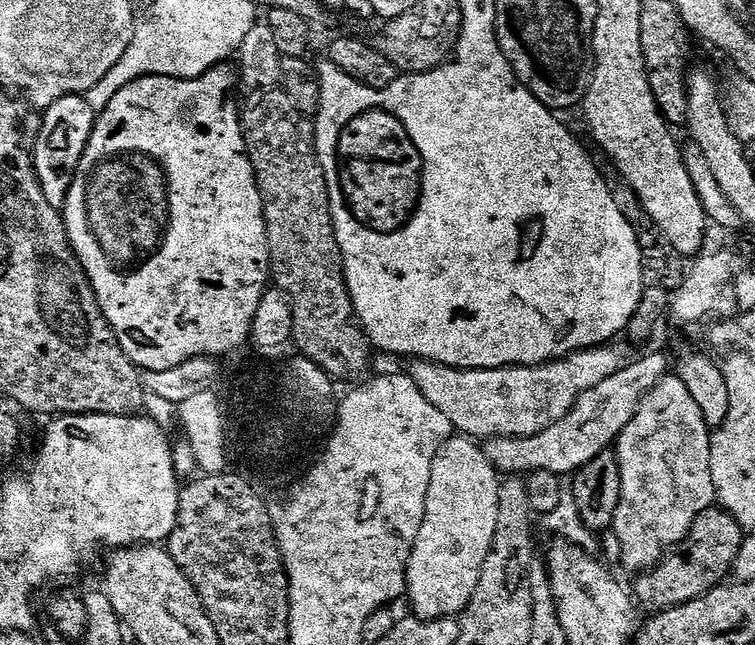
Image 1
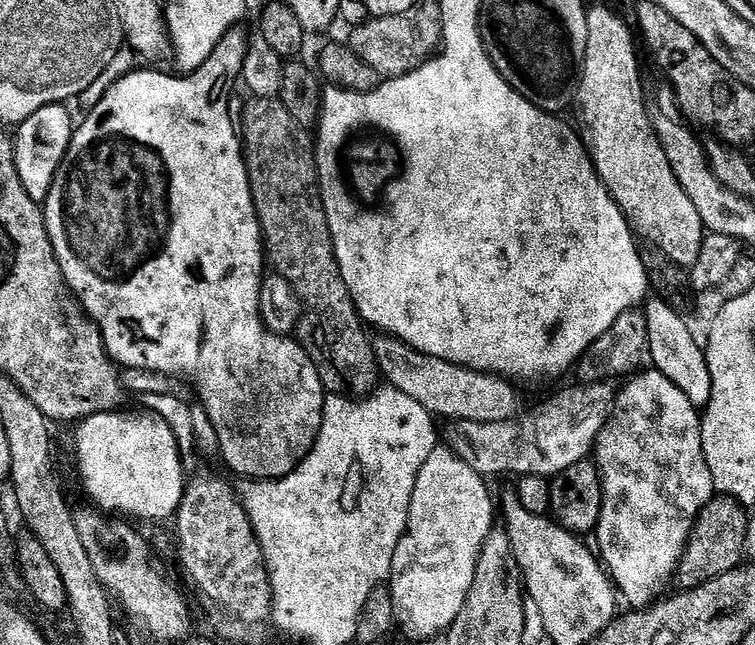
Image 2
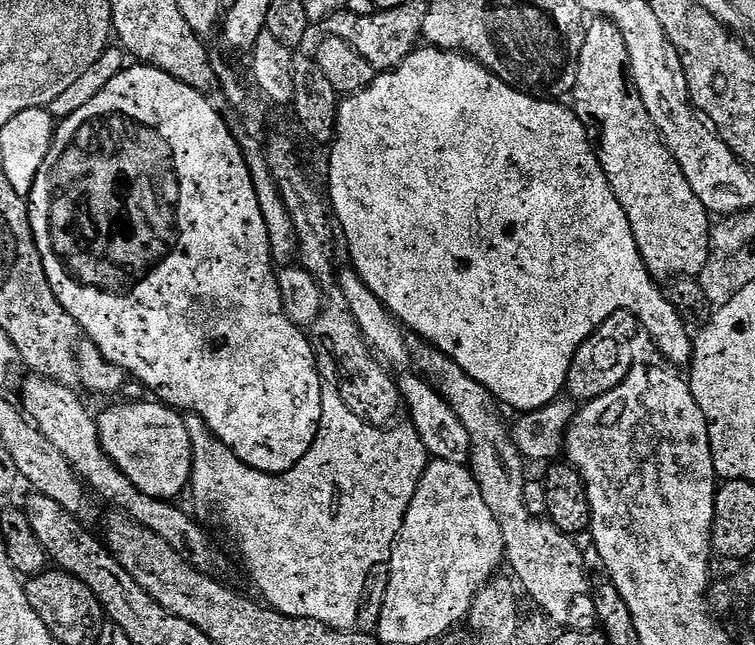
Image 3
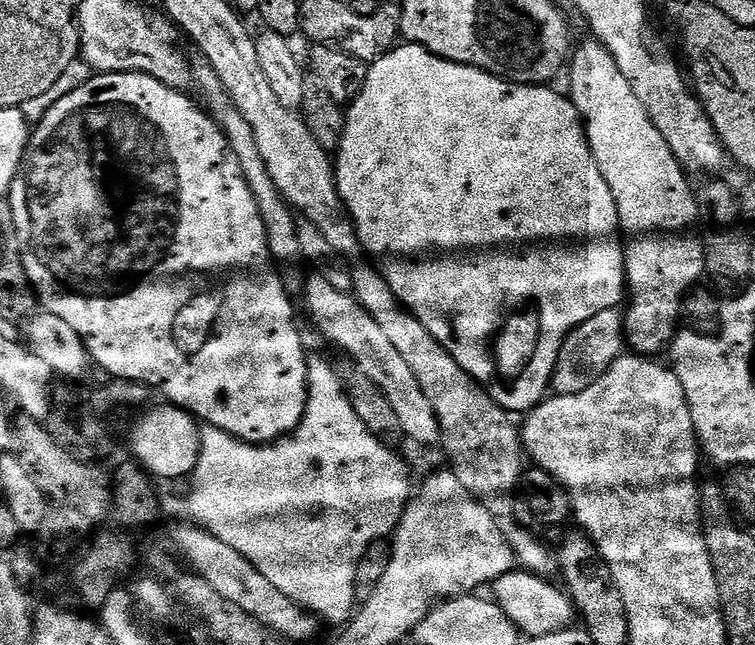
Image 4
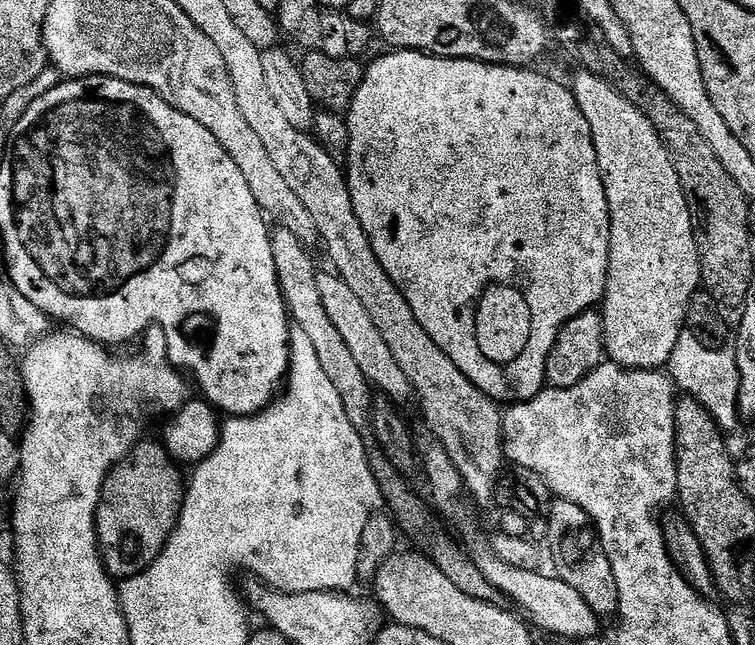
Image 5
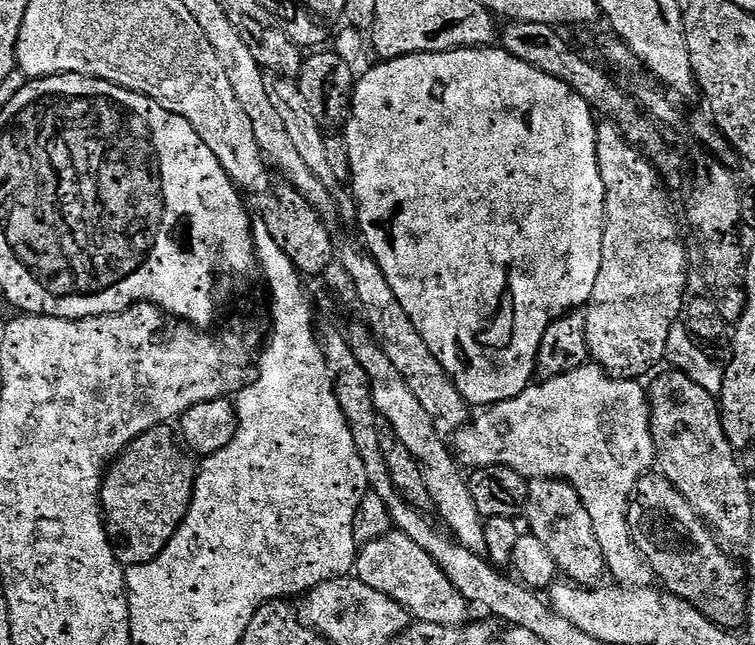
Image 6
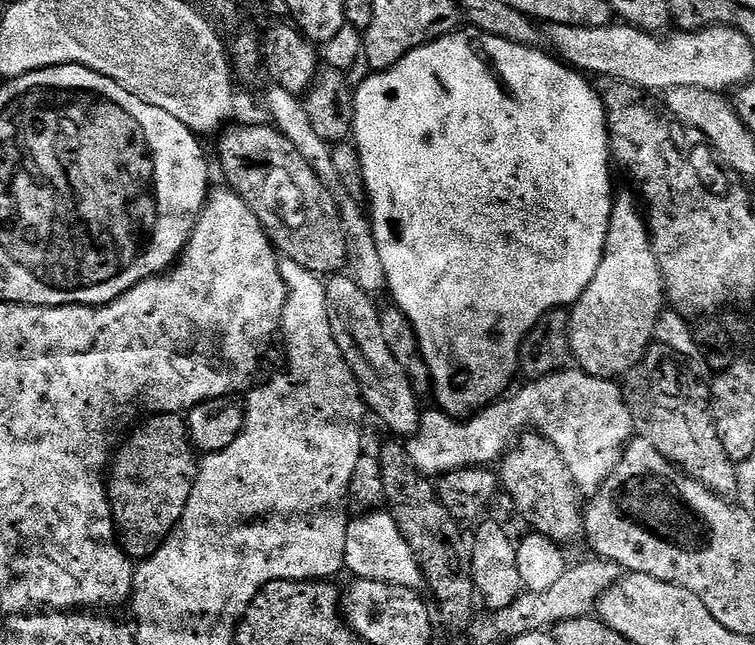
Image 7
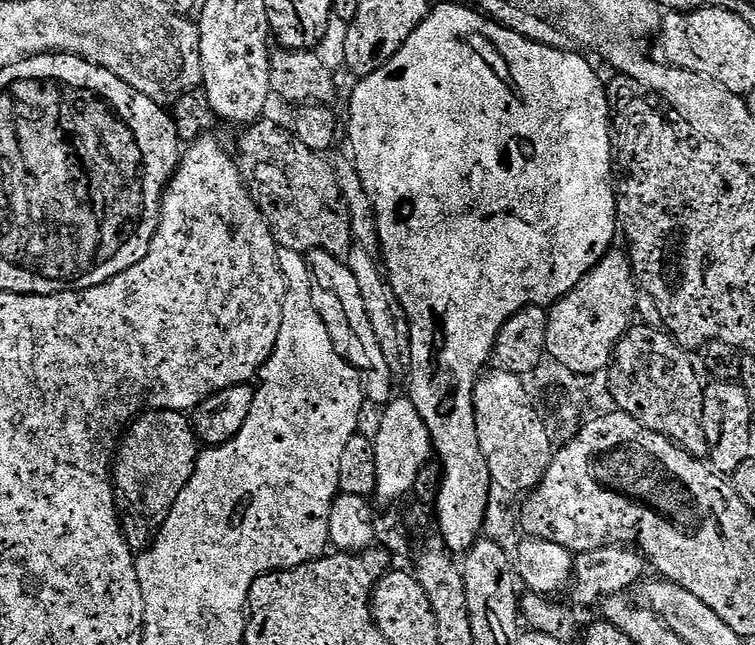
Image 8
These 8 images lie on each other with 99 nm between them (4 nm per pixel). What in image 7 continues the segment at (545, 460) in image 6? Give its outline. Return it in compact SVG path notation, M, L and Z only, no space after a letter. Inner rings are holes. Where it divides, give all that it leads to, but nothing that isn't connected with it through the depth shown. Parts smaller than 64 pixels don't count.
M561 370L552 376L532 380L525 388L518 389L519 387L517 387L507 398L501 398L489 404L464 421L448 416L438 408L430 411L427 409L421 415L419 431L407 443L408 457L412 464L429 478L444 475L456 469L487 467L497 463L513 447L514 441L521 431L519 428L523 424L529 424L532 427L529 429L545 436L558 449L573 480L581 489L592 487L595 489L605 477L616 469L622 449L629 440L633 439L632 412L628 409L628 403L624 401L624 393L619 383L592 376L589 372L568 371Z

